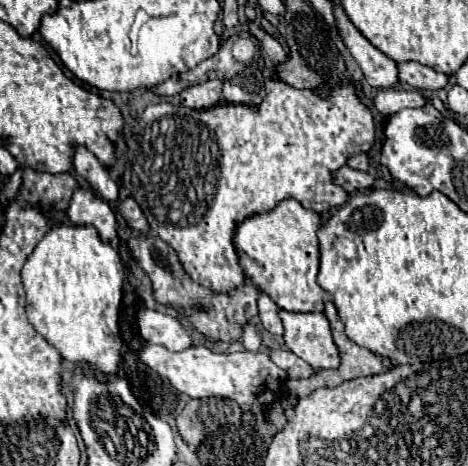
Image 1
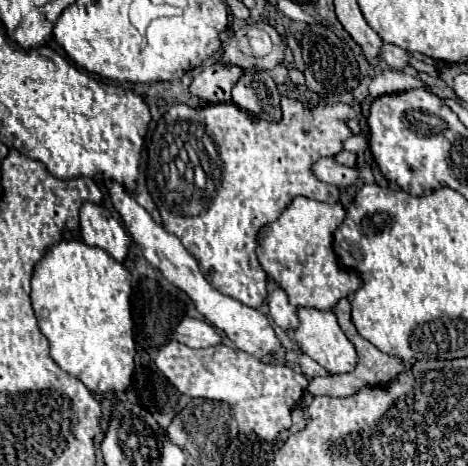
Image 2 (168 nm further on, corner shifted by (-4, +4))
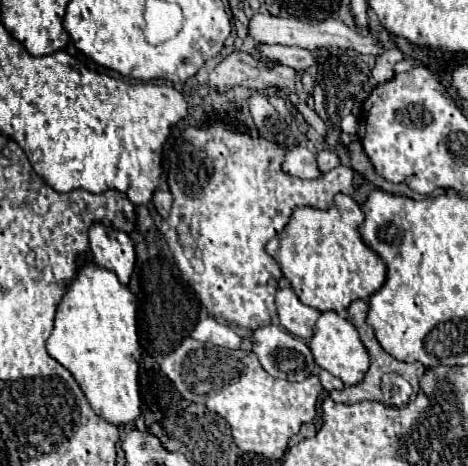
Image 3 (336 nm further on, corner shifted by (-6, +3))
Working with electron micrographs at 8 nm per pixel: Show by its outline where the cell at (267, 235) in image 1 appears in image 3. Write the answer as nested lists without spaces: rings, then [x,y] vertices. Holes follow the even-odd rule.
[[[343,193],[334,196],[333,206],[327,210],[311,206],[293,210],[289,224],[277,236],[279,246],[273,258],[303,304],[319,312],[333,310],[339,316],[347,316],[347,306],[353,300],[367,300],[383,286],[385,264],[363,244],[357,230],[363,218],[360,205]]]

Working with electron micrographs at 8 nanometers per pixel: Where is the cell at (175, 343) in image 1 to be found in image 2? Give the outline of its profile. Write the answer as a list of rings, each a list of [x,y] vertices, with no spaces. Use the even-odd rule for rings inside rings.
[[[185,317],[173,331],[173,337],[179,343],[185,343],[187,347],[211,347],[211,345],[221,345],[221,335],[219,331],[201,319]]]

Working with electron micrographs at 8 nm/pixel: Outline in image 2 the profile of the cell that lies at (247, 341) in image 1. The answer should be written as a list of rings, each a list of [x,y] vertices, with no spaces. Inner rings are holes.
[[[107,181],[105,187],[109,191],[109,197],[113,201],[113,207],[119,211],[119,215],[121,215],[127,231],[131,233],[133,241],[143,249],[143,257],[151,265],[155,265],[175,287],[179,287],[181,291],[185,291],[193,299],[197,311],[203,313],[205,319],[211,325],[215,325],[217,329],[221,329],[235,343],[237,349],[241,349],[241,351],[257,357],[259,361],[273,363],[273,365],[287,365],[287,359],[285,359],[287,349],[283,347],[283,343],[275,335],[273,327],[269,325],[267,317],[259,309],[247,307],[247,305],[243,305],[243,303],[239,303],[239,301],[235,301],[235,299],[231,299],[227,295],[221,295],[217,289],[213,289],[209,285],[209,281],[201,275],[201,271],[197,267],[197,261],[185,251],[185,247],[181,245],[181,241],[173,233],[167,233],[163,229],[163,225],[155,223],[151,219],[151,215],[135,199],[131,199],[131,195],[121,185],[117,185],[113,181]]]

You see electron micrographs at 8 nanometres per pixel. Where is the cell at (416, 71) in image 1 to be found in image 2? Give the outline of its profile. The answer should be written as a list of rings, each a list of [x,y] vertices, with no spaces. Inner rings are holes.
[[[383,43],[383,47],[381,47],[381,57],[383,57],[383,59],[387,61],[387,65],[393,67],[393,69],[403,69],[403,67],[407,67],[407,61],[409,61],[405,49],[401,49],[401,47],[393,45],[393,43]]]

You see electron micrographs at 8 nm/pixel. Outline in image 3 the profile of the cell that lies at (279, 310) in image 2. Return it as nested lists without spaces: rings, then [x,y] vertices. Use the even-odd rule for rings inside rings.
[[[289,286],[281,288],[277,292],[275,304],[277,304],[277,314],[279,314],[281,326],[287,328],[293,336],[299,336],[305,342],[309,342],[309,338],[313,336],[315,320],[319,318],[319,310],[313,310],[313,308],[301,304],[297,294]]]

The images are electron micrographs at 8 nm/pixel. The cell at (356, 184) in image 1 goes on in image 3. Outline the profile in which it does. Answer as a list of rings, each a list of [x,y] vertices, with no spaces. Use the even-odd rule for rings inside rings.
[[[297,146],[297,148],[287,152],[285,162],[283,162],[283,170],[289,172],[291,176],[309,178],[309,180],[323,176],[323,172],[319,172],[315,152],[305,148],[305,146]]]

